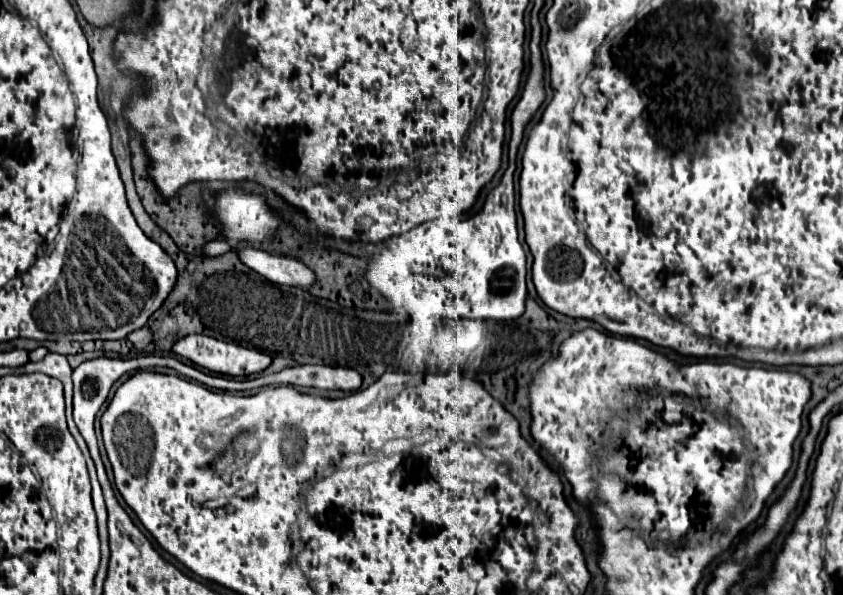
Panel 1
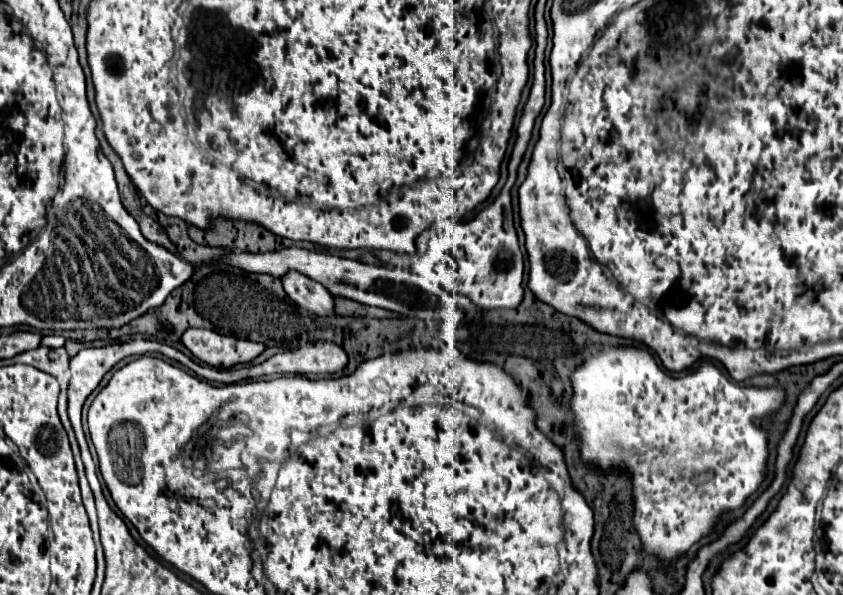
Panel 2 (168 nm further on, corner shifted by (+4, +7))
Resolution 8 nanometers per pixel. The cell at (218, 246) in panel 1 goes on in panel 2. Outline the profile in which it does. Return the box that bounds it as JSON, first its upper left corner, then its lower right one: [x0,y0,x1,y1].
[282,270,334,316]

